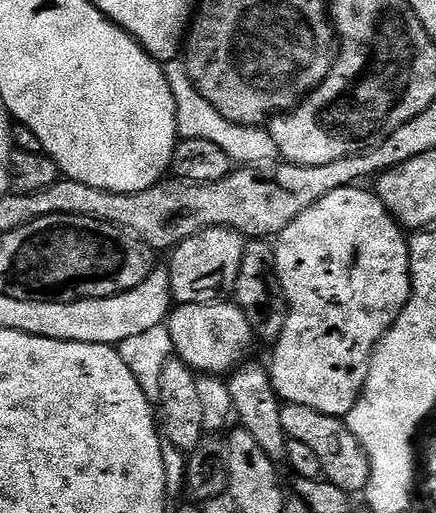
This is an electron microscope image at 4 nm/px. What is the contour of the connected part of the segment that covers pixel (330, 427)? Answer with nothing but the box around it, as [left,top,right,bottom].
[280,403,370,494]

